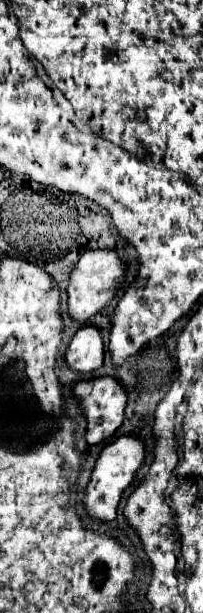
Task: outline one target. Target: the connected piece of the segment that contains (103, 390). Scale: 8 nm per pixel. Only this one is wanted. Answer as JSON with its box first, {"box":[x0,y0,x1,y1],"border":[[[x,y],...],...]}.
{"box":[72,376,128,446],"border":[[[104,376],[104,378],[80,380],[80,382],[76,382],[76,384],[72,386],[72,394],[78,398],[78,404],[80,404],[82,412],[84,412],[84,416],[86,416],[88,426],[86,426],[84,438],[86,438],[86,442],[88,442],[90,446],[104,442],[106,438],[110,438],[110,436],[120,428],[120,424],[122,424],[122,420],[124,420],[124,408],[126,408],[128,394],[126,394],[124,386],[122,386],[118,380],[108,378],[108,376]]]}

